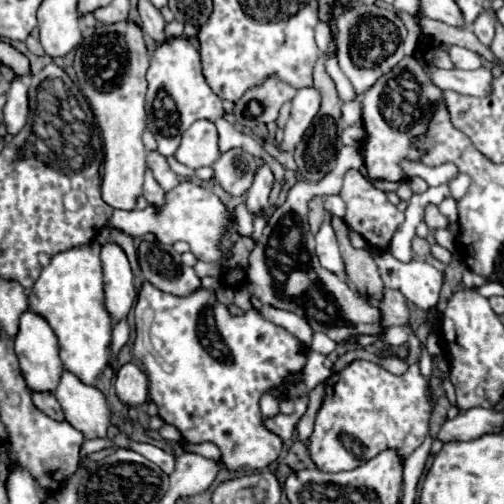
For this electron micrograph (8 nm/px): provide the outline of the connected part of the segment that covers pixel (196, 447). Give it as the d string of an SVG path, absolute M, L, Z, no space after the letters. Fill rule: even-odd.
M202 442L202 444L186 443L184 445L184 450L186 452L202 454L202 456L206 456L206 458L214 458L214 460L220 460L220 458L218 458L218 454L220 454L218 446L216 446L216 444L210 444L210 442Z

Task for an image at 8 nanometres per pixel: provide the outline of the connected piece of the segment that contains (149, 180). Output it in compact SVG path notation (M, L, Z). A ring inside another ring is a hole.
M148 168L146 170L146 180L144 180L144 198L150 202L150 204L154 204L154 206L162 206L164 204L164 190L162 190L162 186L154 180L154 176L152 176L152 170Z

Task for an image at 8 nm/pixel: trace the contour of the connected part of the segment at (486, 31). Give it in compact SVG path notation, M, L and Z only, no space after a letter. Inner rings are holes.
M484 10L484 12L474 20L474 24L470 26L470 30L478 36L480 42L484 42L486 46L490 46L490 42L492 42L492 38L494 38L494 24L496 24L494 14L492 14L490 10Z

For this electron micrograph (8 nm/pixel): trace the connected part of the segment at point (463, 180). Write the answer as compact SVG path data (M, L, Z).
M462 174L462 176L458 176L458 178L454 178L452 182L450 182L450 190L452 190L452 198L462 198L462 194L466 192L466 188L470 186L470 180L466 178L466 174Z

